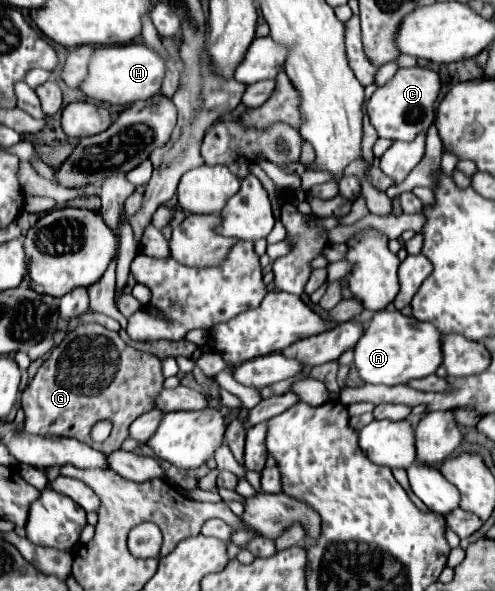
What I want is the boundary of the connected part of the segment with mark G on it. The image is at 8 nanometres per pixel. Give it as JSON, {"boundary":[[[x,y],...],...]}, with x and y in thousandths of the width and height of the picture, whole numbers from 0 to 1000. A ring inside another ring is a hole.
{"boundary":[[[170,547],[105,591],[69,645],[44,665],[40,685],[53,699],[48,726],[73,736],[149,739],[218,770],[259,743],[267,712],[307,692],[315,668],[327,662],[327,648],[331,638],[319,604],[267,591],[234,560],[218,560],[202,547]],[[202,709],[222,709],[230,729],[210,750],[190,750],[182,726]]]}

